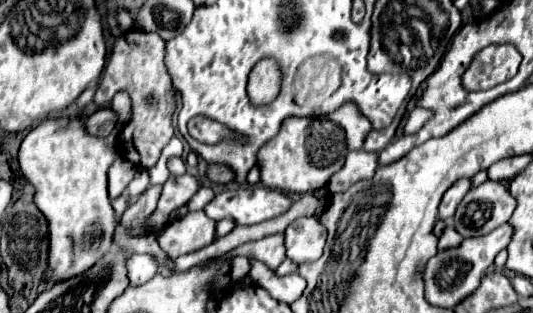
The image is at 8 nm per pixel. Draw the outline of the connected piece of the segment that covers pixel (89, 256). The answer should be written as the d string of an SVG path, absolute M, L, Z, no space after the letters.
M45 118L37 128L33 128L19 148L19 166L23 176L35 186L33 202L45 214L49 224L49 254L47 254L47 268L45 268L45 282L57 284L65 278L73 278L75 274L83 274L105 250L111 246L113 228L117 226L115 212L111 208L111 200L107 196L107 170L113 160L119 156L117 150L117 132L109 138L95 138L87 136L83 130L83 118Z

